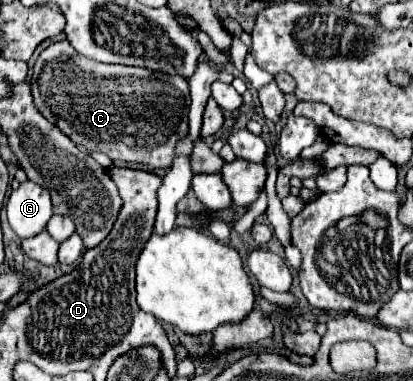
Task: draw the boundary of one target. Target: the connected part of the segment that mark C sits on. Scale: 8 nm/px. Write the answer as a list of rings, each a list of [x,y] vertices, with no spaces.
[[[67,41],[51,43],[35,61],[31,75],[31,93],[37,109],[79,147],[93,153],[105,153],[113,161],[143,163],[151,169],[169,169],[175,159],[175,145],[187,135],[189,129],[189,85],[181,75],[153,73],[149,69],[125,65],[101,65],[91,61],[67,45]]]

